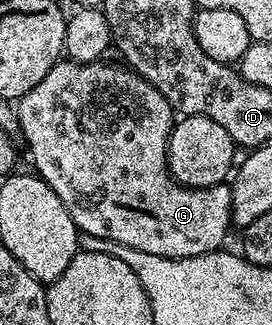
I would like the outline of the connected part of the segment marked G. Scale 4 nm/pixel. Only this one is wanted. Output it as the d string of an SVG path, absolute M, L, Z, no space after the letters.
M61 58L50 70L50 74L46 74L46 78L42 78L42 82L38 82L38 86L30 90L30 94L26 94L18 101L19 135L24 136L25 142L28 143L28 152L32 155L33 166L36 167L33 168L35 175L45 180L50 190L54 190L54 194L62 198L70 218L74 218L77 229L83 235L106 238L110 242L118 242L122 246L130 246L146 254L158 254L175 260L221 251L225 247L224 239L228 236L228 228L233 227L231 187L216 184L212 188L186 188L178 183L168 172L168 139L174 123L174 113L170 102L166 102L166 98L162 98L162 94L158 94L158 90L154 90L150 82L146 82L131 68L121 66L119 63L118 65L104 63L78 64L75 60Z

